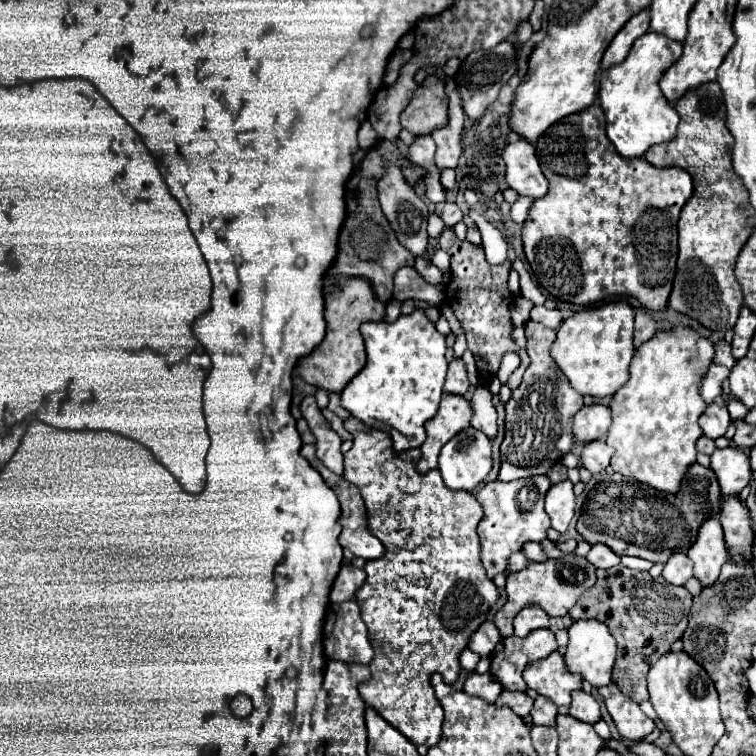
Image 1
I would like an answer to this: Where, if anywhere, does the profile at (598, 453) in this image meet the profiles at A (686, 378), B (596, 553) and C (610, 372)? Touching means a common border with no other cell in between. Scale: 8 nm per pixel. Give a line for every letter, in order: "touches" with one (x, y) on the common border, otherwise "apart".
A: touches (611, 447)
B: apart
C: apart

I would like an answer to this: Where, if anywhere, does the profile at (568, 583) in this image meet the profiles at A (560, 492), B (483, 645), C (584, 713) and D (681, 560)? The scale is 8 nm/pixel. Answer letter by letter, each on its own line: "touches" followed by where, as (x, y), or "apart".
A: apart
B: touches (497, 629)
C: apart
D: apart

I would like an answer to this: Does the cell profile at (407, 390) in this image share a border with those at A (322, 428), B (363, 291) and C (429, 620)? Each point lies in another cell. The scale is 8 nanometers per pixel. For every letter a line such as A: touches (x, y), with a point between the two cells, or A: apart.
A: apart
B: touches (364, 348)
C: touches (389, 435)

